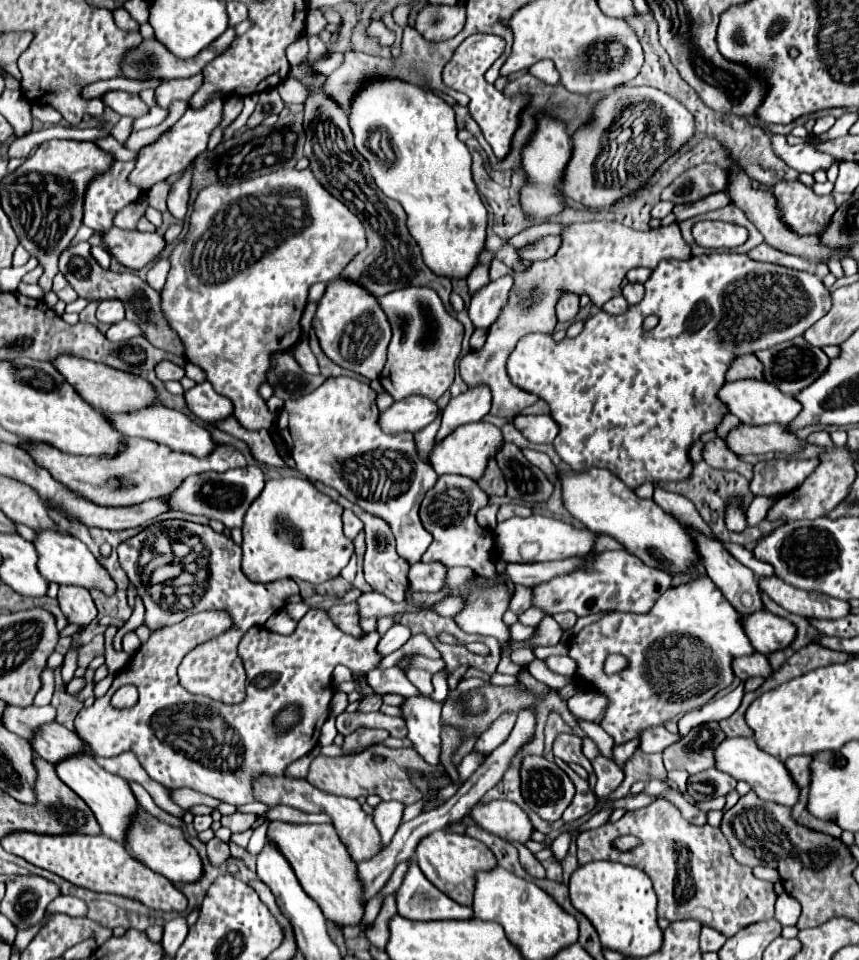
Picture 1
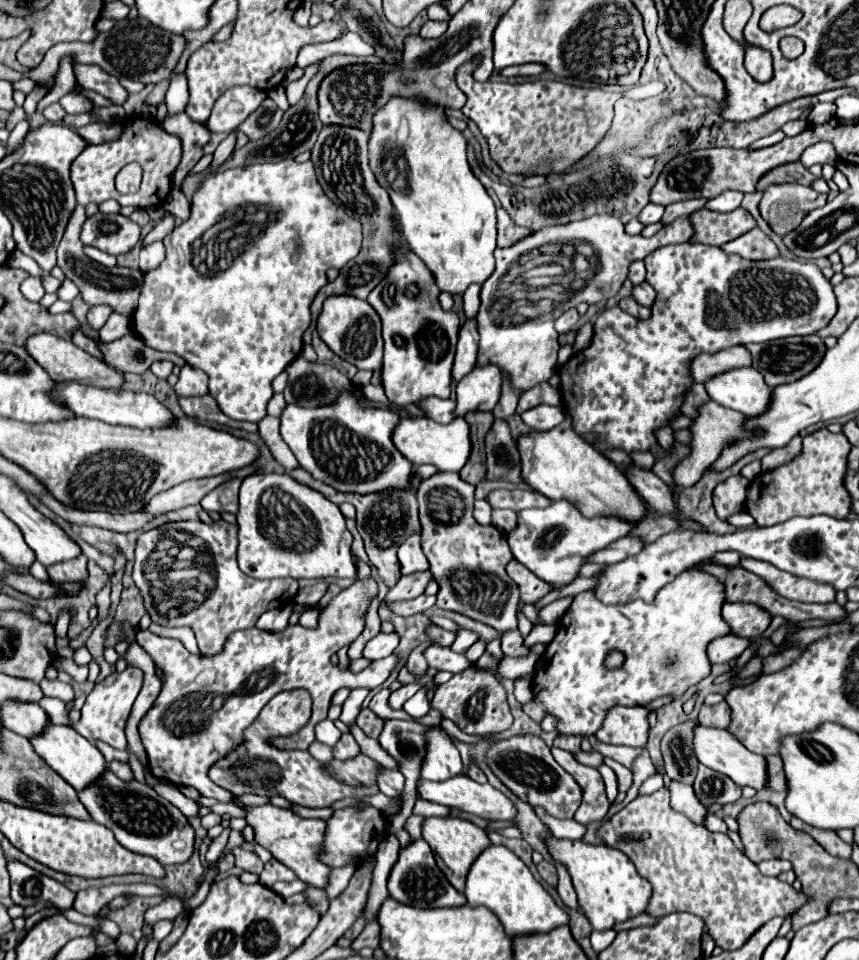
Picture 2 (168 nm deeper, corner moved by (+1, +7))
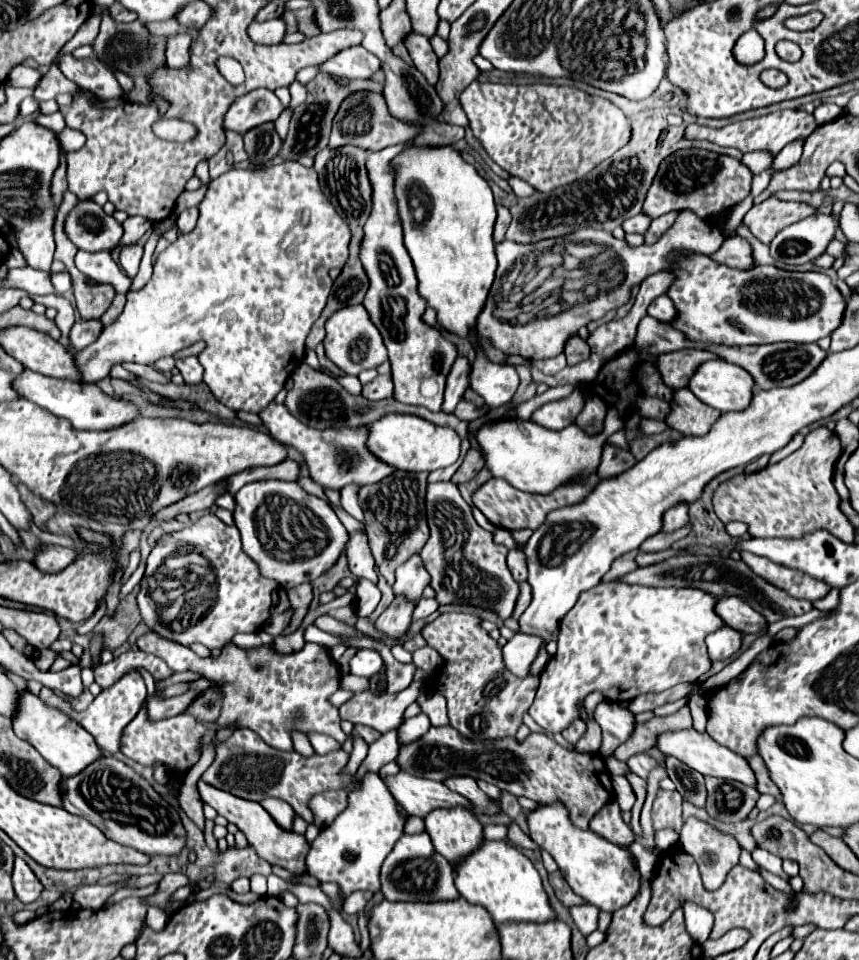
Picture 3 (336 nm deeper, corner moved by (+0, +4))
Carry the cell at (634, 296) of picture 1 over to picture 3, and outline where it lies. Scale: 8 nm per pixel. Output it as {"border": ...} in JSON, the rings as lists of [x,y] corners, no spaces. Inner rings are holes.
{"border":[[[660,295],[658,299],[652,301],[652,305],[648,307],[648,315],[654,319],[660,319],[662,323],[672,323],[676,319],[676,307],[674,303],[668,299],[668,295]]]}

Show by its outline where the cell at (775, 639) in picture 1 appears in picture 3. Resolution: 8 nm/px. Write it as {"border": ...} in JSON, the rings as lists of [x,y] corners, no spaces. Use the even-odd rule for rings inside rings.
{"border":[[[724,595],[716,599],[716,615],[732,629],[740,633],[760,633],[766,625],[766,619],[748,607],[740,597],[736,595]]]}

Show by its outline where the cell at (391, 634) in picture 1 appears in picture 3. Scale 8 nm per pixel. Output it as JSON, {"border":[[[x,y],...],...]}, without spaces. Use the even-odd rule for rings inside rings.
{"border":[[[358,651],[352,659],[350,659],[350,673],[358,675],[358,677],[366,677],[370,679],[372,675],[376,675],[376,671],[380,671],[382,667],[382,657],[376,651]]]}

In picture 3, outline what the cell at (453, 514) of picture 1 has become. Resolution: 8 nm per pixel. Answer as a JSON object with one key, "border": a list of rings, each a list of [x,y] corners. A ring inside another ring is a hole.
{"border":[[[452,481],[430,483],[426,493],[426,515],[430,539],[420,551],[420,557],[432,577],[430,587],[436,591],[436,601],[440,605],[460,603],[488,607],[502,619],[508,619],[518,597],[518,583],[506,567],[508,549],[504,545],[496,545],[492,541],[492,533],[484,531],[474,521],[472,509],[462,499],[458,485]]]}

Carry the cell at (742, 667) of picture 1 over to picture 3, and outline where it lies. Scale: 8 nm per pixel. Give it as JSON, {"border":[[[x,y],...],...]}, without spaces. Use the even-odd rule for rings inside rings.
{"border":[[[726,625],[716,629],[714,633],[710,633],[706,639],[712,661],[732,657],[740,649],[740,643],[742,643],[742,633],[732,627],[726,627]]]}

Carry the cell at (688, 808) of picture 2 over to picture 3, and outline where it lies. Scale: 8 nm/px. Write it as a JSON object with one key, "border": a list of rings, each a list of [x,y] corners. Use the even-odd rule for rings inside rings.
{"border":[[[694,817],[688,819],[680,831],[680,849],[694,857],[694,861],[700,867],[704,887],[708,891],[716,891],[726,881],[726,875],[730,873],[730,869],[740,863],[740,845],[730,835],[716,831],[712,825],[698,821]]]}

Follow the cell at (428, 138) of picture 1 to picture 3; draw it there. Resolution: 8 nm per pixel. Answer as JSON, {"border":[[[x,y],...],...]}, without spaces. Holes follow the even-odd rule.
{"border":[[[412,145],[404,149],[404,155],[400,155],[396,197],[404,227],[404,243],[414,261],[420,297],[426,299],[428,307],[436,309],[436,319],[442,329],[458,337],[470,339],[470,335],[476,331],[476,319],[484,309],[496,271],[492,241],[496,207],[488,183],[452,147],[430,149]]]}

